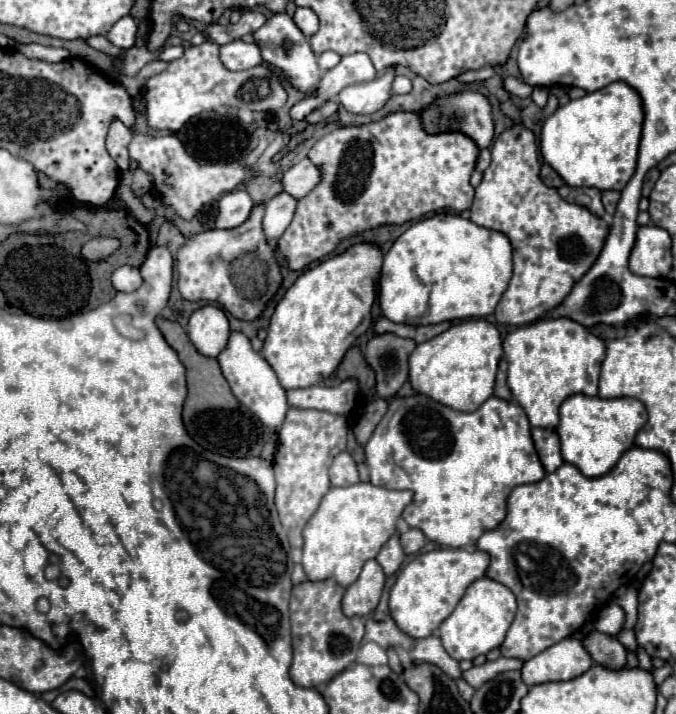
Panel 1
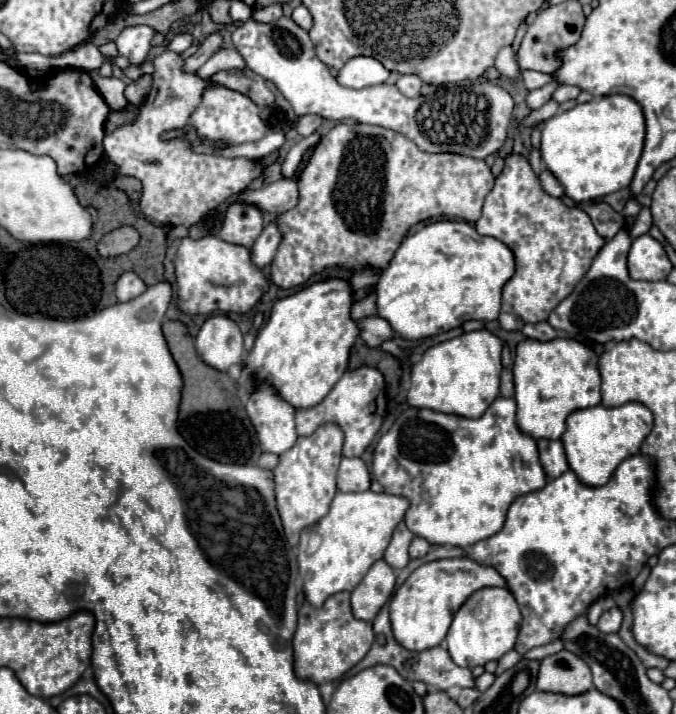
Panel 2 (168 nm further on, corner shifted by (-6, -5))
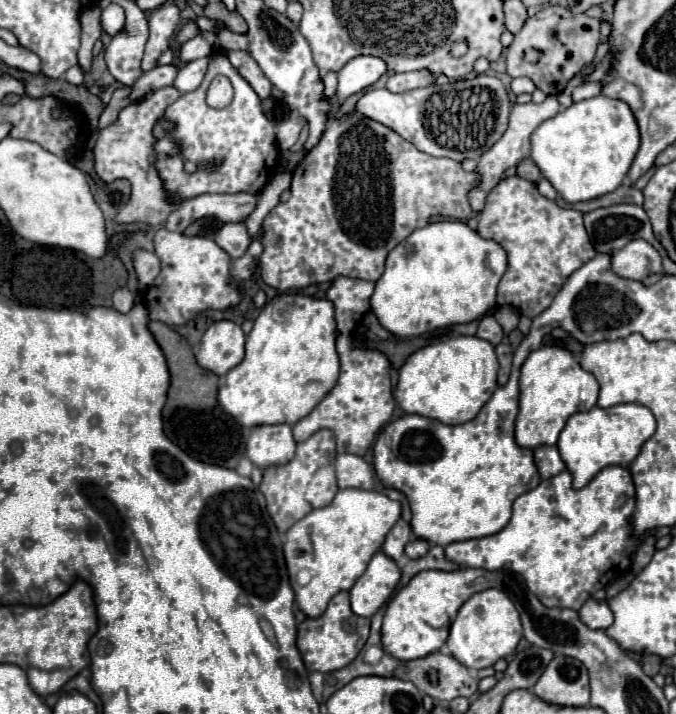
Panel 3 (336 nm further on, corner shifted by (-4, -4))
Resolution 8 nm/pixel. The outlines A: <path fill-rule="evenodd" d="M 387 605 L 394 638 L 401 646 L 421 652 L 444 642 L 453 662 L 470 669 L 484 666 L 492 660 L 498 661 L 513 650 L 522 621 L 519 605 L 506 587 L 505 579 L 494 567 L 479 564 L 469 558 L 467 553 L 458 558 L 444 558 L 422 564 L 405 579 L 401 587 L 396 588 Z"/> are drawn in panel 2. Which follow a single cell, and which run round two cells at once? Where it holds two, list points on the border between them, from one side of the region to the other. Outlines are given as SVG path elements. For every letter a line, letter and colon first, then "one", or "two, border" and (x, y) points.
A: two, border (505, 587), (485, 586), (477, 589), (458, 608), (452, 617), (444, 642)

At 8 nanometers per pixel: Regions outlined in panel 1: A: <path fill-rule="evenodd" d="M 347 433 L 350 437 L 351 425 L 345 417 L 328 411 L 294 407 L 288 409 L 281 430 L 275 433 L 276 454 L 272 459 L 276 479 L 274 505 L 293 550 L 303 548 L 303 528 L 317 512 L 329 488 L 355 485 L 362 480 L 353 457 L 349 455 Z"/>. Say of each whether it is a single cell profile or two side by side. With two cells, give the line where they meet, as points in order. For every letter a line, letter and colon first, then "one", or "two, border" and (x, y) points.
A: two, border (348, 449), (340, 452), (328, 467), (327, 474), (331, 485)

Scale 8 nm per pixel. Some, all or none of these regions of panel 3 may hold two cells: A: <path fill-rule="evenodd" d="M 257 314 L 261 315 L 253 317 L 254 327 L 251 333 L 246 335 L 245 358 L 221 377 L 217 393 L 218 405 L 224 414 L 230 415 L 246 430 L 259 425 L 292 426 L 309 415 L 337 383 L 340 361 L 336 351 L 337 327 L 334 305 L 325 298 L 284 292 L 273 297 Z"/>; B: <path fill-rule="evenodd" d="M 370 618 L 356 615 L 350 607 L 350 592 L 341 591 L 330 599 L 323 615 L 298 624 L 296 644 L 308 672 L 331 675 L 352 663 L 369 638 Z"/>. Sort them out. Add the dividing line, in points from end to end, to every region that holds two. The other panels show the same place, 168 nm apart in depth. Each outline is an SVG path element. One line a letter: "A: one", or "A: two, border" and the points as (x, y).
A: one
B: one

